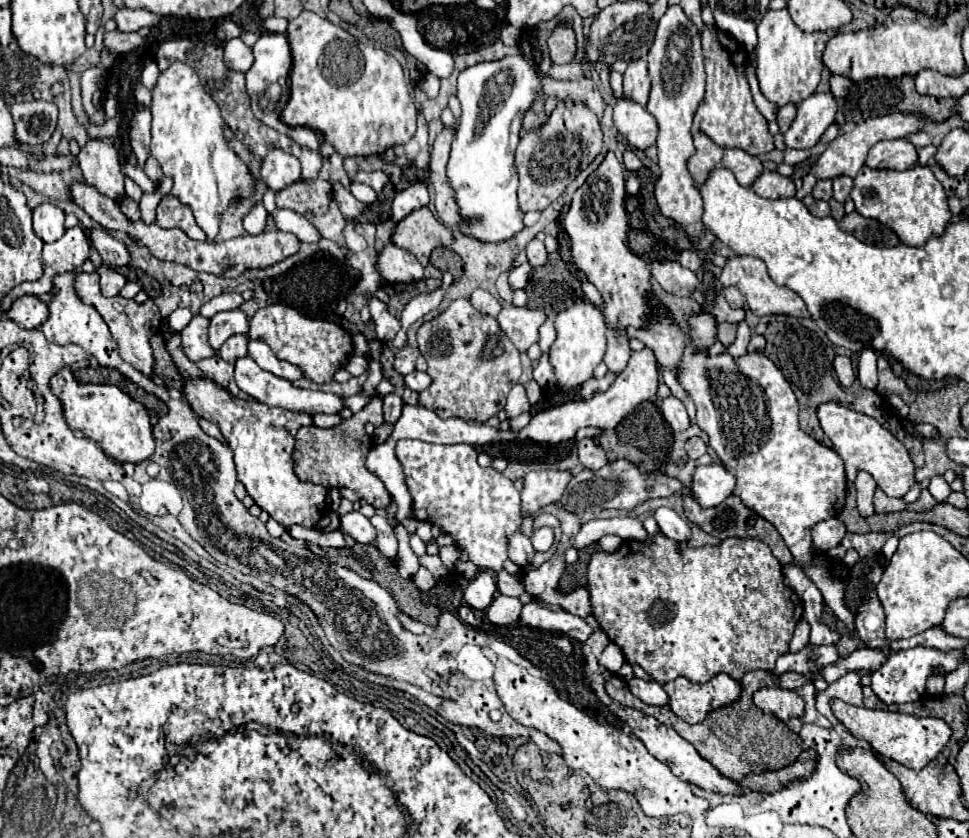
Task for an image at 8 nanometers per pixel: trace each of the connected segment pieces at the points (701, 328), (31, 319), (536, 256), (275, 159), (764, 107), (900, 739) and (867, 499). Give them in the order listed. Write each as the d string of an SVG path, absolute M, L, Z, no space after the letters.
M703 310L701 316L691 316L689 318L689 328L691 328L691 340L699 348L709 348L715 342L715 318Z
M25 294L13 302L7 316L21 328L37 328L39 324L43 324L43 320L47 320L47 304L37 296Z
M533 238L527 246L525 246L525 252L527 252L527 262L535 268L535 266L543 266L547 262L547 250L543 246L541 240Z
M273 148L261 162L259 172L261 180L265 180L267 186L275 186L275 192L279 192L301 180L301 162L293 154L287 154L281 148Z
M751 82L751 94L753 94L753 100L755 100L755 104L757 104L757 110L759 110L767 120L777 120L777 110L779 110L779 108L777 108L775 104L771 104L771 102L761 94L757 82Z
M831 700L831 710L835 718L859 740L867 740L875 752L885 758L891 758L907 768L921 770L927 766L947 744L951 728L941 718L915 718L901 712L889 710L871 710L865 706L851 706L841 700Z
M859 472L855 480L855 490L857 490L857 510L861 516L871 516L873 514L873 494L875 494L875 480L869 472Z

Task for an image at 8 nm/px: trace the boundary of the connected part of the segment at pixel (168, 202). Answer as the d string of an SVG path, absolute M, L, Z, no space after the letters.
M165 196L157 206L157 224L161 228L179 228L193 240L207 240L205 232L195 224L191 210L175 200L173 196Z

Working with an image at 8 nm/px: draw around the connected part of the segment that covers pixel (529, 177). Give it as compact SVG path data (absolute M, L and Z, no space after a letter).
M571 98L559 100L557 108L553 110L549 122L545 126L539 128L539 134L545 136L525 136L521 138L517 152L515 152L515 166L519 172L519 206L523 208L523 212L529 210L545 210L553 200L557 200L563 190L569 184L569 176L573 172L573 180L577 176L577 172L581 172L581 168L587 168L595 156L601 152L603 146L603 132L599 126L599 118L595 112L591 112L585 104L577 104Z

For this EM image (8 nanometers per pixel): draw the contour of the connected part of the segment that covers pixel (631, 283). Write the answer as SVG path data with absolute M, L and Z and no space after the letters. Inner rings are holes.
M609 152L603 164L587 178L587 182L573 194L571 206L561 220L563 232L571 242L571 260L585 272L587 280L603 296L603 314L607 320L607 352L603 362L615 374L619 374L629 360L627 328L645 328L649 314L655 308L649 304L653 298L651 272L643 258L627 248L627 210L625 210L625 174L621 162ZM605 204L605 206L603 206Z

